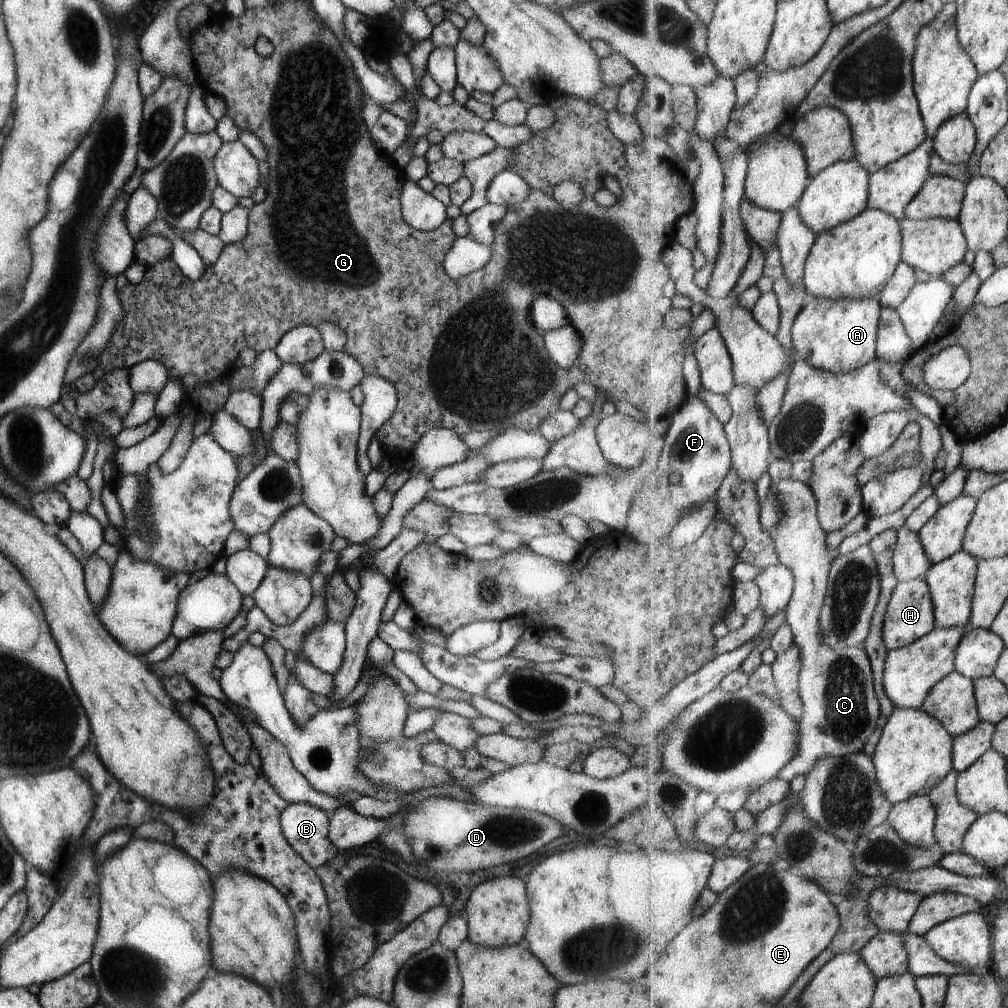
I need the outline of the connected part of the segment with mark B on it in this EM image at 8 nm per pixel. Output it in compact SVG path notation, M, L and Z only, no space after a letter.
M289 803L280 814L283 838L312 869L339 852L328 839L328 819L324 810L305 803Z

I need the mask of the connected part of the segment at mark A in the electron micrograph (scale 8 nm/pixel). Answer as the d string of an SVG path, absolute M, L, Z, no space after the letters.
M807 296L807 302L792 328L793 344L795 345L797 356L806 360L815 368L837 374L857 370L877 360L881 309L882 304L878 298L828 299Z

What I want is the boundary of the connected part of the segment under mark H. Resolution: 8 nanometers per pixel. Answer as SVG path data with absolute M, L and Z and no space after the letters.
M925 578L900 582L893 591L883 623L883 638L890 651L903 648L927 636L936 628L932 590Z

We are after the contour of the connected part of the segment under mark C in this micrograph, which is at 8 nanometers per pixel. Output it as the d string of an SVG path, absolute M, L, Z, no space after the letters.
M793 478L782 481L770 481L768 494L775 496L775 500L779 502L779 510L781 510L781 518L776 527L773 527L769 532L772 534L773 542L776 546L777 552L780 556L780 561L786 567L789 567L794 572L794 577L796 578L795 590L790 600L790 603L786 608L787 620L786 622L790 624L794 634L794 642L799 647L801 656L802 656L802 671L800 674L800 695L804 704L804 715L802 721L800 722L800 753L794 758L793 762L789 763L783 771L780 772L779 778L785 779L786 781L791 782L795 776L806 776L813 770L813 767L816 767L816 762L823 757L842 757L847 755L855 754L856 752L861 752L864 750L865 745L868 740L871 738L873 731L876 730L878 725L878 720L880 719L880 698L876 693L876 684L874 680L874 670L872 669L871 660L868 657L868 654L865 652L863 646L861 647L849 647L842 649L834 649L829 647L824 642L824 633L820 632L820 614L824 608L824 602L827 596L828 584L829 584L829 575L831 575L833 560L837 558L837 552L835 549L827 548L825 540L827 540L827 532L820 525L820 520L818 519L818 500L814 495L814 492L811 490L808 484L804 482L795 480Z

